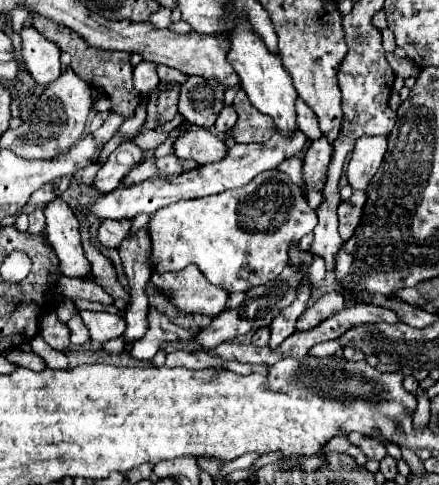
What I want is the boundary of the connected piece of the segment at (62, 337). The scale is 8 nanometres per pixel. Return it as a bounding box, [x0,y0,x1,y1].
[39,312,71,352]

